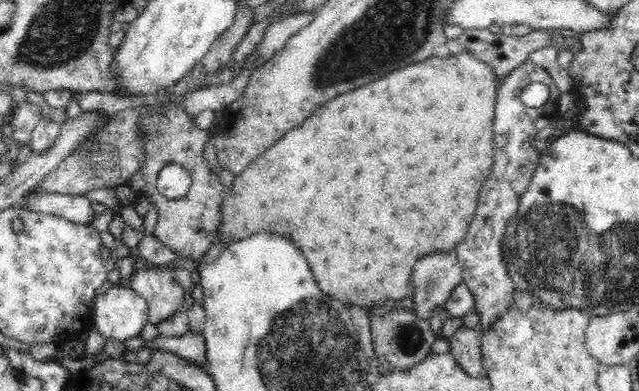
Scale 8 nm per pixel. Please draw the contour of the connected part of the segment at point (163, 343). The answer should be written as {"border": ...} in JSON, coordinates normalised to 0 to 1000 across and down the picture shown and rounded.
{"border":[[[296,849],[282,862],[249,857],[246,864],[239,864],[239,870],[227,872],[224,885],[233,887],[238,895],[261,895],[293,926],[307,931],[315,944],[324,944],[327,936],[324,908],[321,908],[322,870],[318,849],[308,849],[308,854]]]}

